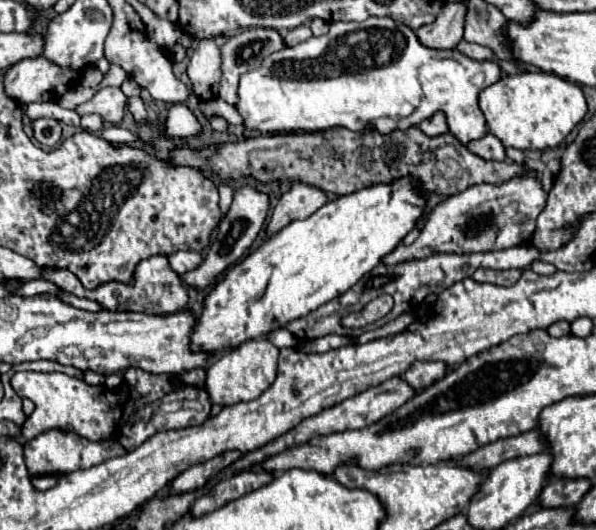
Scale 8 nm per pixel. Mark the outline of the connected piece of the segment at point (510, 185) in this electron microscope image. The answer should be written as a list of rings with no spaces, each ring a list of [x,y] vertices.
[[[529,171],[525,177],[515,177],[503,185],[489,185],[489,183],[481,183],[481,185],[473,185],[473,187],[467,187],[465,191],[453,195],[453,197],[447,197],[445,201],[441,201],[439,205],[435,205],[421,229],[421,235],[417,237],[417,241],[413,245],[403,245],[399,243],[385,259],[383,263],[385,265],[395,265],[395,263],[403,263],[403,261],[409,261],[409,259],[423,259],[423,257],[429,257],[431,253],[475,253],[475,251],[491,251],[495,247],[495,237],[497,233],[505,227],[505,225],[515,225],[515,223],[529,223],[529,233],[533,233],[535,229],[535,219],[537,215],[543,211],[545,207],[545,201],[547,201],[547,193],[541,189],[541,183],[535,175],[535,171]]]

